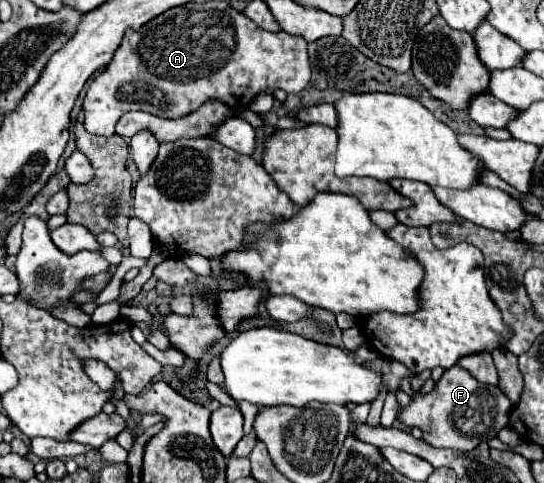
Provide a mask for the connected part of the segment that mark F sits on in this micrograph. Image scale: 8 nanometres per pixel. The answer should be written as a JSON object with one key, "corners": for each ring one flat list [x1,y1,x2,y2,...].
{"corners":[[460,367,446,369,434,389,424,395,412,397,406,407,400,407,398,421,406,427,422,429,422,439,432,447,446,447,458,451,472,451,482,441,490,441,502,427,508,425,512,403,500,387,478,383,470,373]]}

